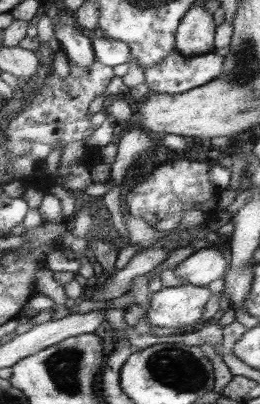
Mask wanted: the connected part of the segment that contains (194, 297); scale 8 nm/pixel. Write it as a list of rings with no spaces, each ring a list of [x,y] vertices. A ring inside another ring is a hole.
[[[186,284],[177,288],[162,288],[154,292],[150,297],[149,307],[145,310],[148,322],[151,326],[162,328],[184,328],[190,324],[196,324],[202,318],[202,310],[210,298],[207,287],[198,287]]]

